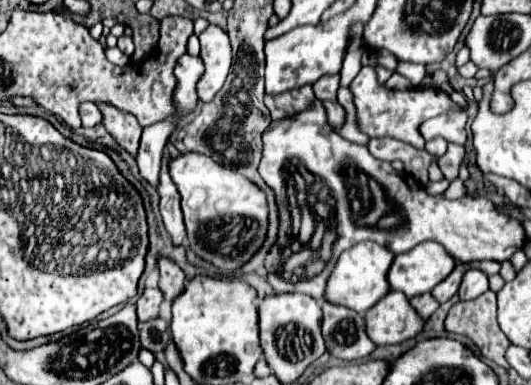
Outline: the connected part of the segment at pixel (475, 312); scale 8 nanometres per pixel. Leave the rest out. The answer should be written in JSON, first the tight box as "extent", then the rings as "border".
{"extent":[446,291,510,369],"border":[[[486,291],[472,303],[456,303],[446,317],[446,329],[450,333],[464,333],[480,347],[484,357],[510,369],[504,359],[510,341],[496,323],[496,295],[492,291]]]}

